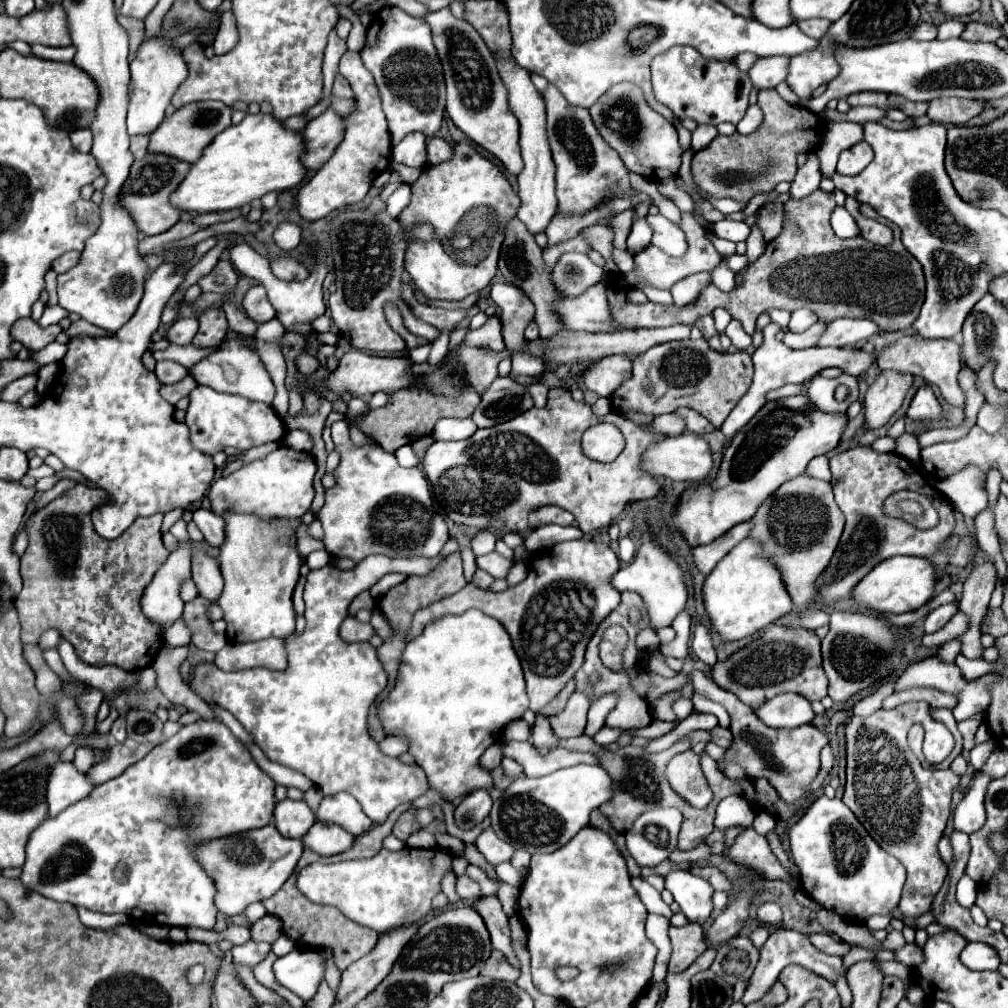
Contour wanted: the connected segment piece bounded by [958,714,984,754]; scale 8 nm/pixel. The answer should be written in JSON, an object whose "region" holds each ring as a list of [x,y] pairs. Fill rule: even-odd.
{"region":[[[976,714],[976,716],[968,718],[968,720],[958,722],[958,730],[960,730],[962,738],[964,738],[964,754],[968,754],[968,752],[970,752],[970,750],[976,746],[974,736],[976,736],[976,730],[978,730],[978,726],[980,726],[982,722],[984,722],[982,714]]]}

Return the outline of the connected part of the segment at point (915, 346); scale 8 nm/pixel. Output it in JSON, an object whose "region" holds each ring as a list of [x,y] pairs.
{"region":[[[904,336],[888,346],[882,348],[880,356],[876,358],[880,370],[900,370],[910,374],[920,374],[928,384],[936,384],[944,400],[952,406],[964,408],[966,398],[958,386],[958,372],[962,370],[960,362],[960,346],[954,340],[924,340],[920,336]]]}

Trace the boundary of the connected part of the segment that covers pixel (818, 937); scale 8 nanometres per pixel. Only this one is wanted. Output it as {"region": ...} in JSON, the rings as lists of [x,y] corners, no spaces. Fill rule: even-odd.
{"region":[[[822,932],[822,934],[810,934],[808,940],[810,940],[818,950],[822,950],[822,952],[826,952],[826,954],[836,954],[836,956],[844,956],[844,954],[848,952],[848,948],[850,948],[846,942],[836,940],[834,936],[830,936],[830,934],[826,934],[826,932]]]}

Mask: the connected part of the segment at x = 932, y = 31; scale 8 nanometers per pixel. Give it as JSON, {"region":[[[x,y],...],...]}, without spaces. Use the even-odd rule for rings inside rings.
{"region":[[[924,22],[924,24],[920,24],[912,30],[910,38],[914,38],[914,40],[934,40],[936,36],[938,36],[938,26]]]}

